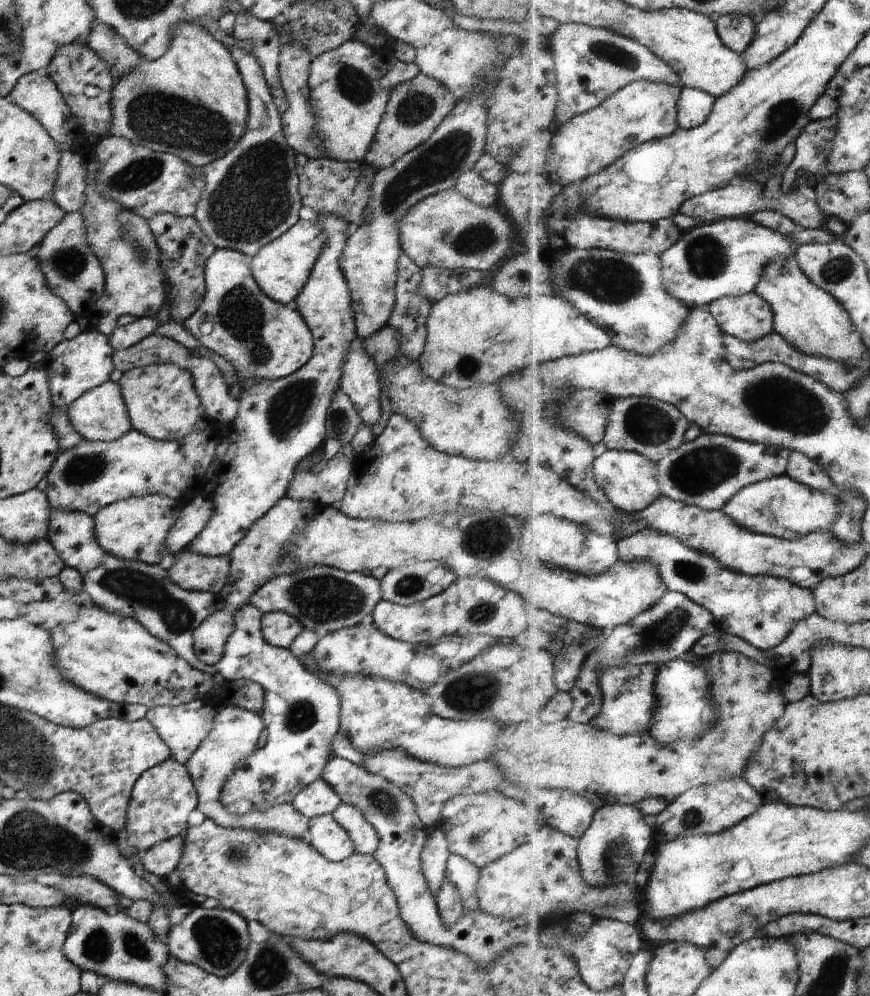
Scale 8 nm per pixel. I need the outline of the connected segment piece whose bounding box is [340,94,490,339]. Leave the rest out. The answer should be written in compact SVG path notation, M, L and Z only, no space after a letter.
M478 94L476 98L458 100L450 114L442 120L442 124L434 130L434 134L426 142L403 154L402 158L399 158L394 164L376 171L372 188L370 188L372 198L366 206L368 216L364 218L364 222L360 226L351 230L340 258L340 270L342 270L346 284L348 284L356 332L360 339L374 336L374 333L379 332L387 325L388 318L392 314L395 303L398 258L402 256L403 252L402 246L400 246L400 238L398 238L398 222L406 216L406 212L410 210L411 206L420 202L422 198L446 189L454 189L458 178L465 172L474 170L475 164L484 154L487 136L488 98L490 98L488 94Z

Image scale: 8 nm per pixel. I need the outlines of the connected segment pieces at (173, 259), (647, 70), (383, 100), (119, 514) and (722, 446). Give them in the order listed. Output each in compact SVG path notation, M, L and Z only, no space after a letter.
M156 214L149 220L149 225L154 234L154 242L160 250L160 266L166 276L166 286L172 292L168 294L170 302L166 302L165 307L168 308L172 320L186 320L202 302L205 292L205 264L217 248L210 242L210 238L206 238L194 217Z
M583 23L563 25L554 40L555 59L561 79L561 109L557 125L598 109L608 98L637 81L666 82L680 85L681 76L664 59L636 39L617 34L608 28Z
M358 38L322 52L312 59L309 67L308 90L310 104L315 108L316 134L322 138L324 156L342 162L363 160L374 140L391 90L421 73L416 63L399 59L389 62Z
M159 494L113 502L101 508L96 516L93 516L96 542L102 546L102 550L106 550L116 558L145 562L150 566L160 564L161 560L168 555L166 534L180 518L184 506L184 500Z
M705 433L697 440L685 443L681 448L674 450L658 463L658 479L664 492L662 496L708 511L720 511L748 486L788 474L792 457L793 451L786 448L741 440L720 433Z

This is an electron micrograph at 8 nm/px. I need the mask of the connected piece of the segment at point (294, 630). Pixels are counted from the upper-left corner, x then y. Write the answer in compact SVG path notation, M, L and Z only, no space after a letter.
M268 612L261 614L261 632L264 640L278 648L290 648L294 638L304 630L298 618L292 618L286 612Z

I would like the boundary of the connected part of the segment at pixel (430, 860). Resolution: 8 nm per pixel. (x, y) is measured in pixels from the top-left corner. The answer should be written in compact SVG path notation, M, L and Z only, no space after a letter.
M437 827L427 828L426 844L420 854L422 874L434 897L445 880L445 865L450 857L446 836Z

